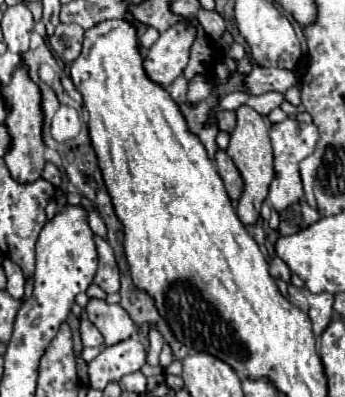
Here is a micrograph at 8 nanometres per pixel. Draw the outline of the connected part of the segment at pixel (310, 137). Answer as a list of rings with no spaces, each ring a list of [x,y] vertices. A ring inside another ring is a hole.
[[[285,119],[281,123],[271,125],[269,137],[271,137],[271,143],[273,143],[273,153],[275,153],[275,179],[273,179],[271,187],[269,187],[269,201],[271,201],[271,205],[273,205],[275,211],[281,211],[281,209],[289,207],[291,203],[297,203],[303,197],[299,163],[309,153],[313,153],[315,145],[317,145],[319,131],[317,131],[315,125],[301,125],[299,121]]]

